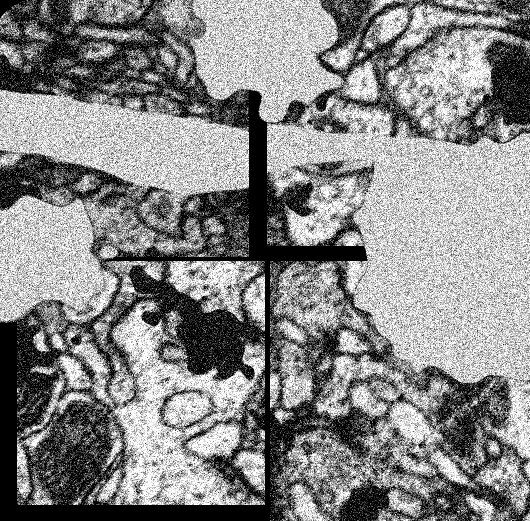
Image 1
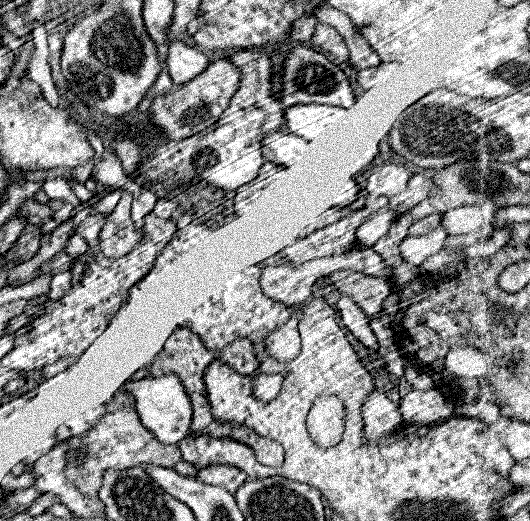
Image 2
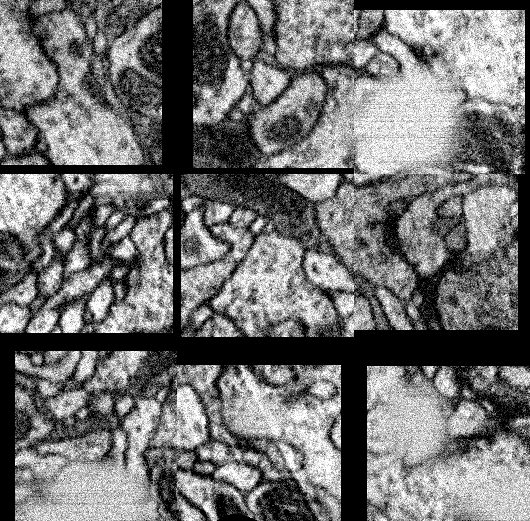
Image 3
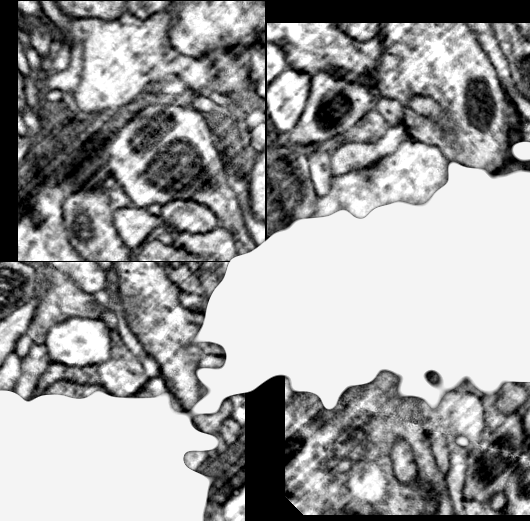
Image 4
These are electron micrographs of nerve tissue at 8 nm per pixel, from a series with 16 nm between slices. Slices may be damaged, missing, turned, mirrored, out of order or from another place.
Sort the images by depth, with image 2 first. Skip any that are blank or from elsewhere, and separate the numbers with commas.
2, 1, 4, 3

